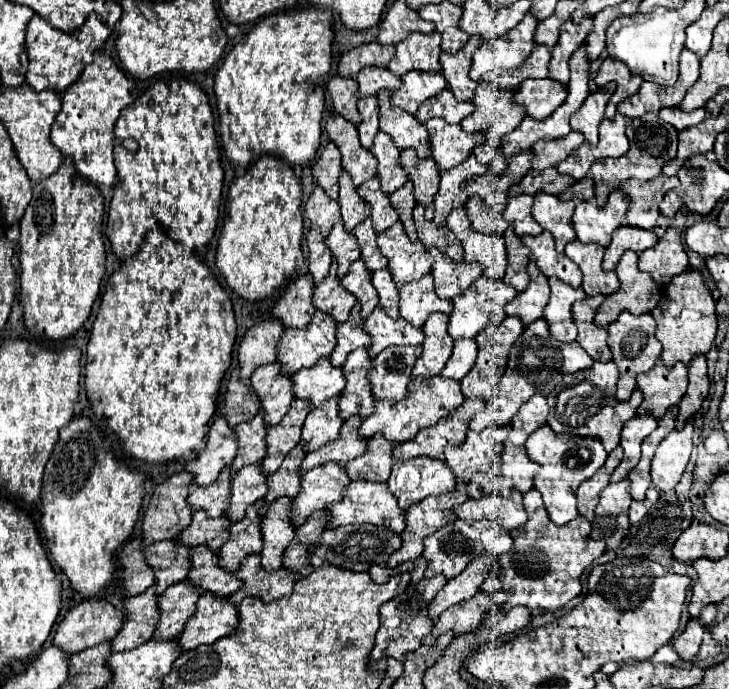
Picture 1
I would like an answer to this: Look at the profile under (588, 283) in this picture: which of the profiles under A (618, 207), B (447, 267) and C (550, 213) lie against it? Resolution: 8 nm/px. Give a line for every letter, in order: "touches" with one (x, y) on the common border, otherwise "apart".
A: touches (590, 242)
B: apart
C: touches (568, 243)

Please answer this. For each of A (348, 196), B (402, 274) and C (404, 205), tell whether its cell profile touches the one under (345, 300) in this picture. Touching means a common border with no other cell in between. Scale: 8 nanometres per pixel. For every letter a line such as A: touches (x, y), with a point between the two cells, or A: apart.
A: apart
B: apart
C: apart

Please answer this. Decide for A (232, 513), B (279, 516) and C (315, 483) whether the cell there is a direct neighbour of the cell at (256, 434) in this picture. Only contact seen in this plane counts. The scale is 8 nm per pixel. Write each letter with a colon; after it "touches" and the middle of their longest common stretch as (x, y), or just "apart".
A: touches (243, 466)
B: apart
C: apart

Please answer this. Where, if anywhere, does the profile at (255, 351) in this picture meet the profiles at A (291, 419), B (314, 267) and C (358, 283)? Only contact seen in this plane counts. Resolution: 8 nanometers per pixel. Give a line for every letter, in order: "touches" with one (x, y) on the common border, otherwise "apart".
A: apart
B: apart
C: apart

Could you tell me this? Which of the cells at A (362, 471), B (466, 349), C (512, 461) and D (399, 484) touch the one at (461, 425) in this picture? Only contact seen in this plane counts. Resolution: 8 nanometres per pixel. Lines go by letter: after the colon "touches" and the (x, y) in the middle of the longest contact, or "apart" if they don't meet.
A: touches (391, 454)
B: apart
C: apart
D: touches (420, 456)

